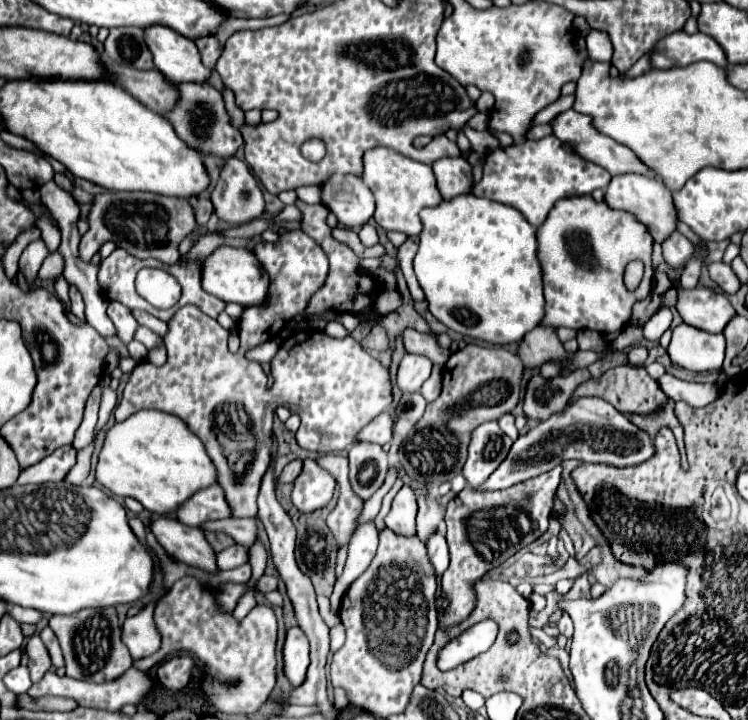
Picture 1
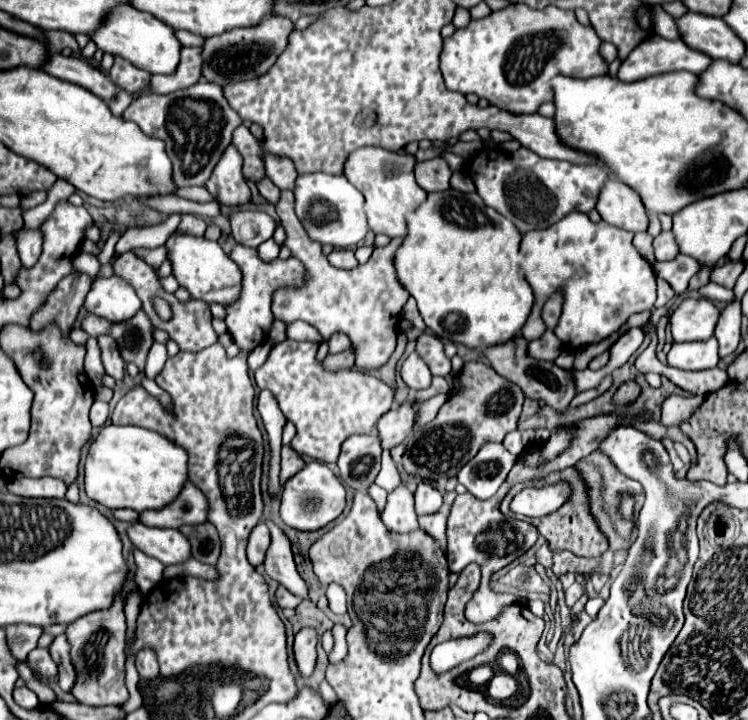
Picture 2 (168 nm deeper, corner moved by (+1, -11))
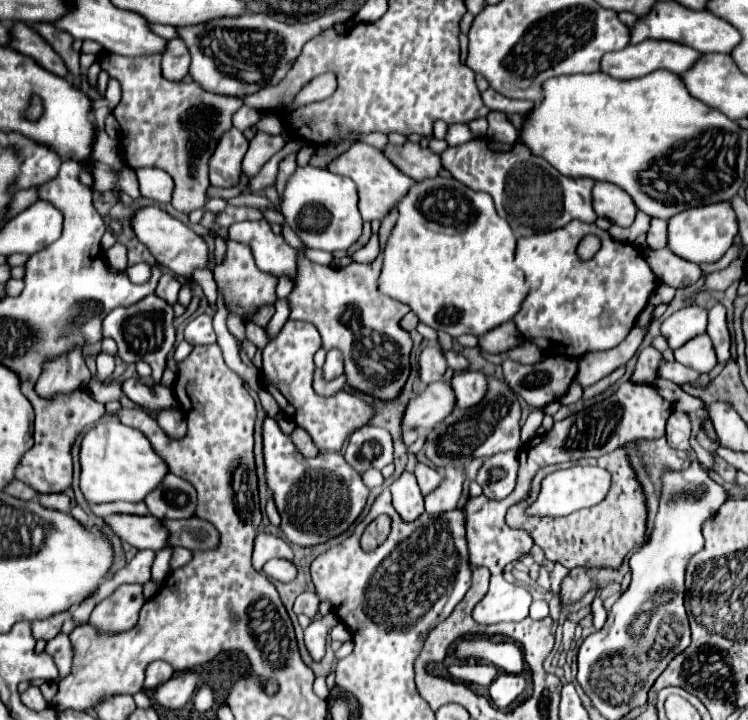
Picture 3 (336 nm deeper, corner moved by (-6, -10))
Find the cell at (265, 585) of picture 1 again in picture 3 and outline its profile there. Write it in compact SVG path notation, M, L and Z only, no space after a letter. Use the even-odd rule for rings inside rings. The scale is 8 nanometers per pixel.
M300 593L294 601L294 613L304 613L308 617L312 617L316 611L318 611L318 605L320 605L320 599L316 593Z

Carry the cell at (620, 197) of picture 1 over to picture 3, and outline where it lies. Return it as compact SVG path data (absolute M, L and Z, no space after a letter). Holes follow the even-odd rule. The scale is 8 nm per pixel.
M596 183L592 189L592 199L594 199L594 211L598 217L608 219L610 223L616 223L620 227L630 227L636 219L638 207L632 201L632 197L616 187L614 183Z

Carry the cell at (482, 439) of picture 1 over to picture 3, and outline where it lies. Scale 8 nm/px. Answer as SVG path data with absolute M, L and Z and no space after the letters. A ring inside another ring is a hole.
M518 451L496 453L484 459L476 483L484 489L484 495L488 499L504 499L514 489L516 473L518 473Z

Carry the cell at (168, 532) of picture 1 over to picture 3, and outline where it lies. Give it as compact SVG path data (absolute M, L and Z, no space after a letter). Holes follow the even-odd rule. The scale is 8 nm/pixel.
M110 515L106 523L122 537L122 541L138 547L150 549L158 553L160 549L168 547L168 529L164 523L152 515L136 517L136 515Z

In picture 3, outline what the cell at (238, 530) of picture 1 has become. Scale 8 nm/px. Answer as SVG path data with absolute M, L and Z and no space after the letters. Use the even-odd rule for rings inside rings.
M258 533L256 543L254 543L254 557L252 557L254 569L262 571L264 563L270 561L270 559L274 559L274 557L292 559L290 545L284 539L272 535L272 533Z

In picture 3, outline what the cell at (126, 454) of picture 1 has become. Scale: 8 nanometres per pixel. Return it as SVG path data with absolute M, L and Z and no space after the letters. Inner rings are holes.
M118 419L96 423L82 439L80 447L80 489L88 503L110 503L110 501L144 501L154 489L158 489L164 477L170 473L166 461L152 449L148 437L122 425Z

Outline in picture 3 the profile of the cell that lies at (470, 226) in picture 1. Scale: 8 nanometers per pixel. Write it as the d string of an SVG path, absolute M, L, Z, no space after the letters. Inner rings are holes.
M436 177L416 183L416 187L412 187L412 191L398 203L398 213L400 217L384 249L384 265L378 279L380 291L410 305L422 323L446 331L452 339L466 333L482 337L514 319L528 295L528 287L522 271L514 263L518 237L508 221L496 213L490 195L468 189L452 177Z

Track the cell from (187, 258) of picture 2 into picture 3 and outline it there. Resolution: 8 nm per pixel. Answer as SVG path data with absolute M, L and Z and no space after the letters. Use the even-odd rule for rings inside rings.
M152 205L152 207L140 209L136 213L134 221L132 221L132 227L134 227L138 239L150 249L150 253L154 255L154 259L160 265L168 267L178 277L192 279L192 275L194 275L196 269L208 269L208 243L204 241L204 237L198 235L196 231L192 231L180 219L170 217L160 207Z

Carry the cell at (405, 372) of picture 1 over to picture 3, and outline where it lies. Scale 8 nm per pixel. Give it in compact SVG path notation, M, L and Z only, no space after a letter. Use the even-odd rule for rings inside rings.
M428 345L424 347L424 351L420 353L420 359L418 359L418 373L420 373L420 381L422 383L434 383L434 381L440 381L444 371L446 371L446 359L442 357L442 351L440 347L434 347L434 345Z

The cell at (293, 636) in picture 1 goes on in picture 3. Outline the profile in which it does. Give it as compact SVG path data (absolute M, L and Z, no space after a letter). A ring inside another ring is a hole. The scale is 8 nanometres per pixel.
M334 613L324 615L324 619L320 621L312 621L306 629L304 629L304 641L306 641L306 649L310 653L310 657L318 663L322 661L324 653L326 653L326 637L328 637L328 629L334 627L338 623Z

